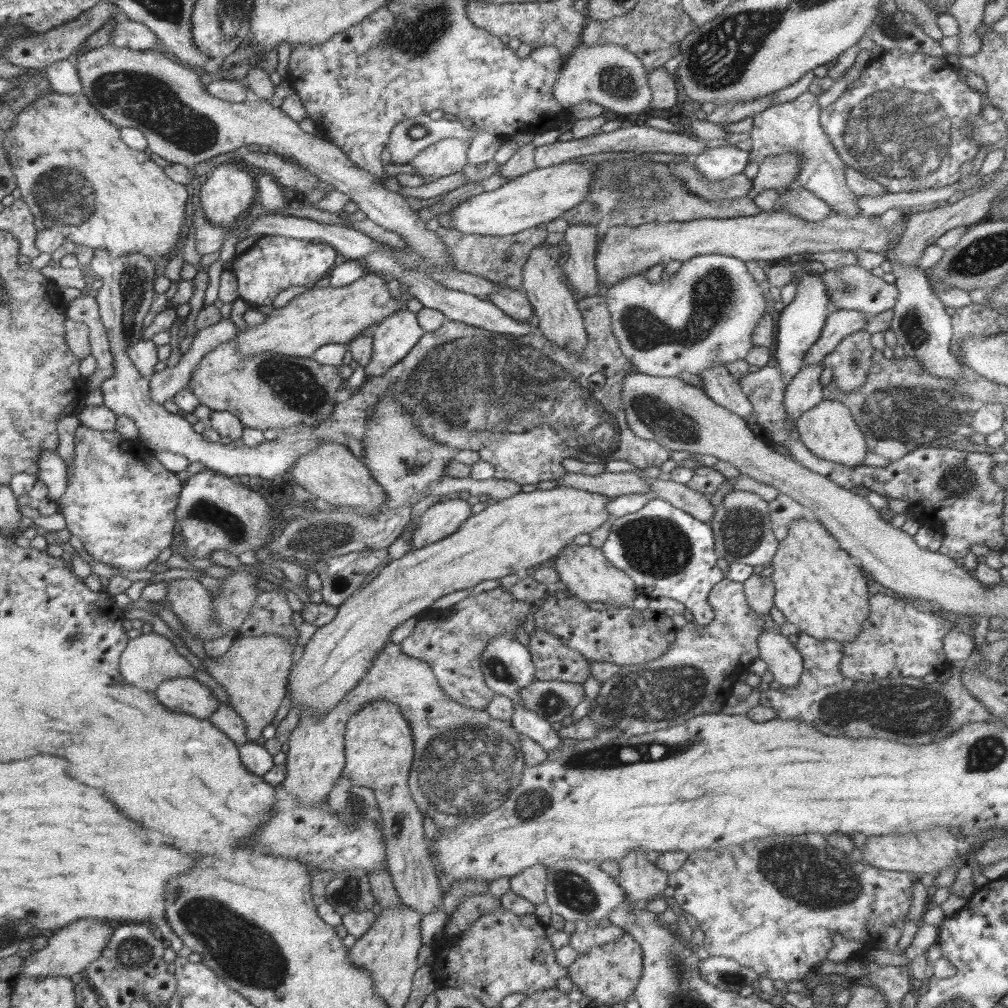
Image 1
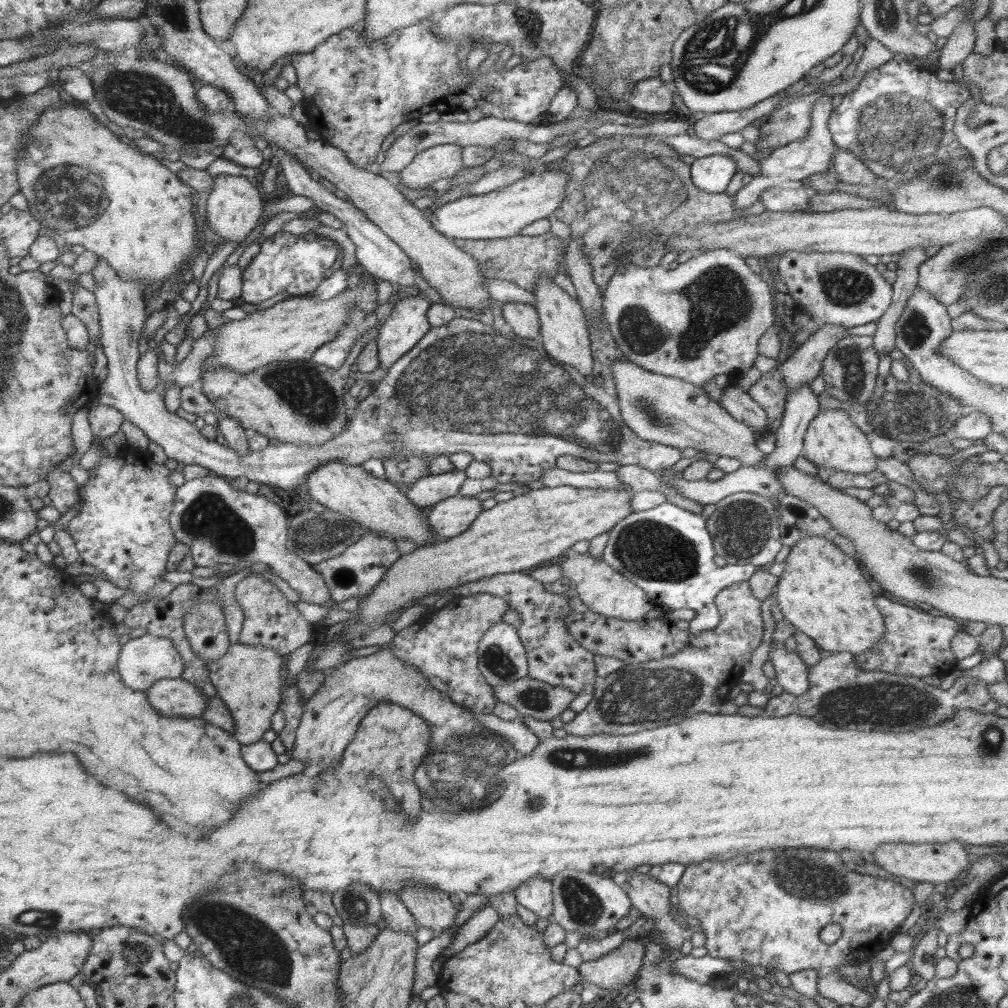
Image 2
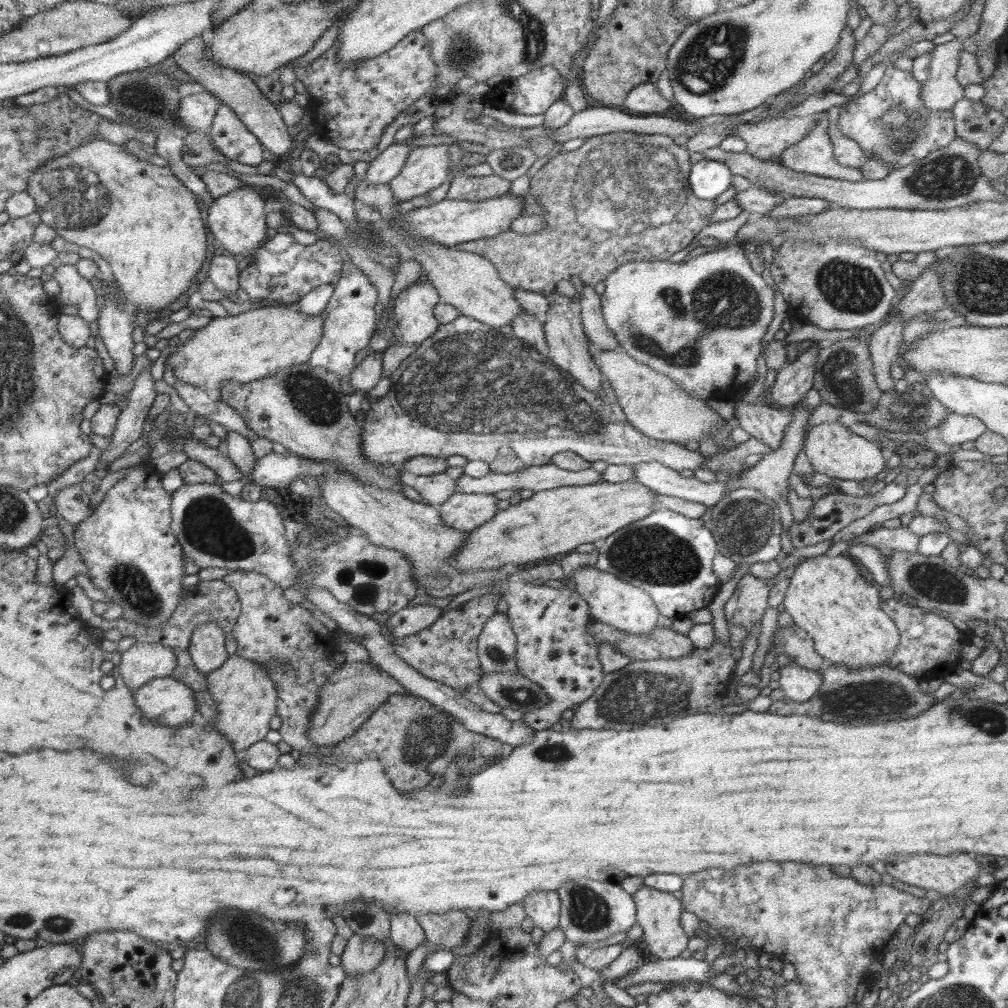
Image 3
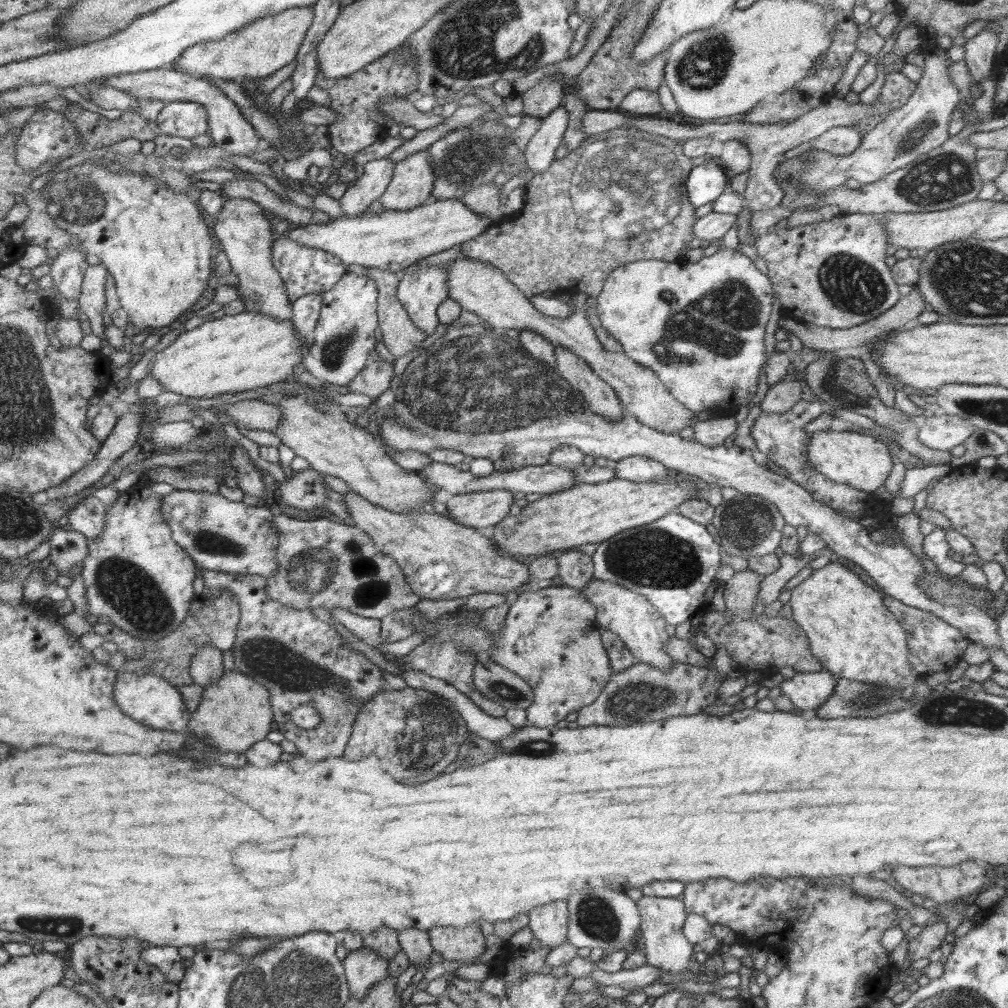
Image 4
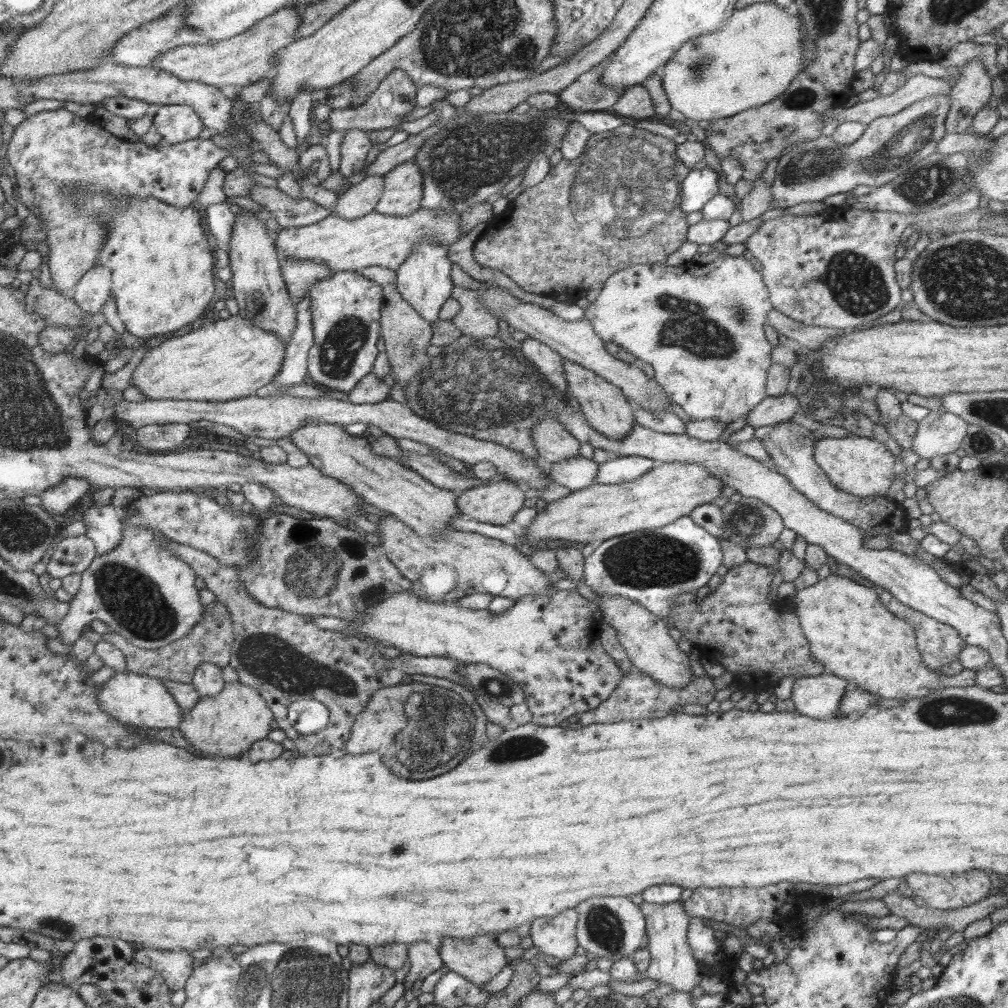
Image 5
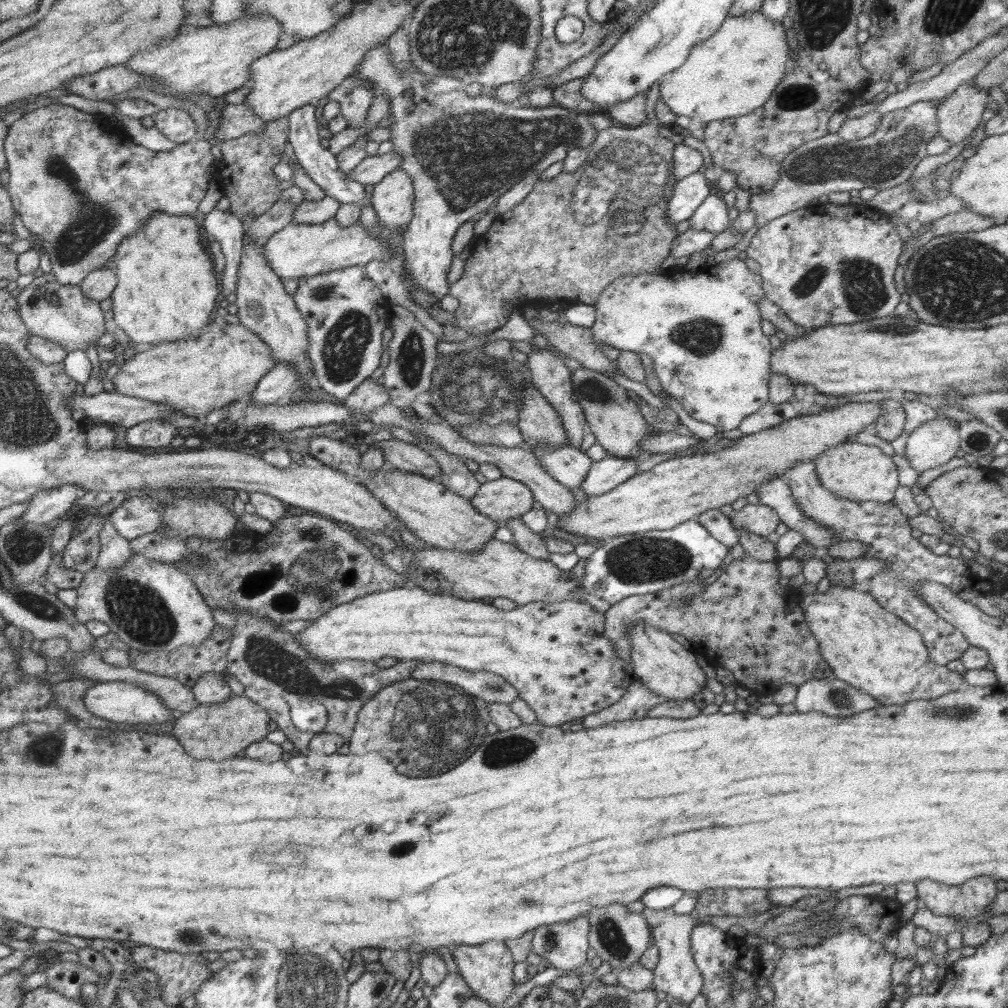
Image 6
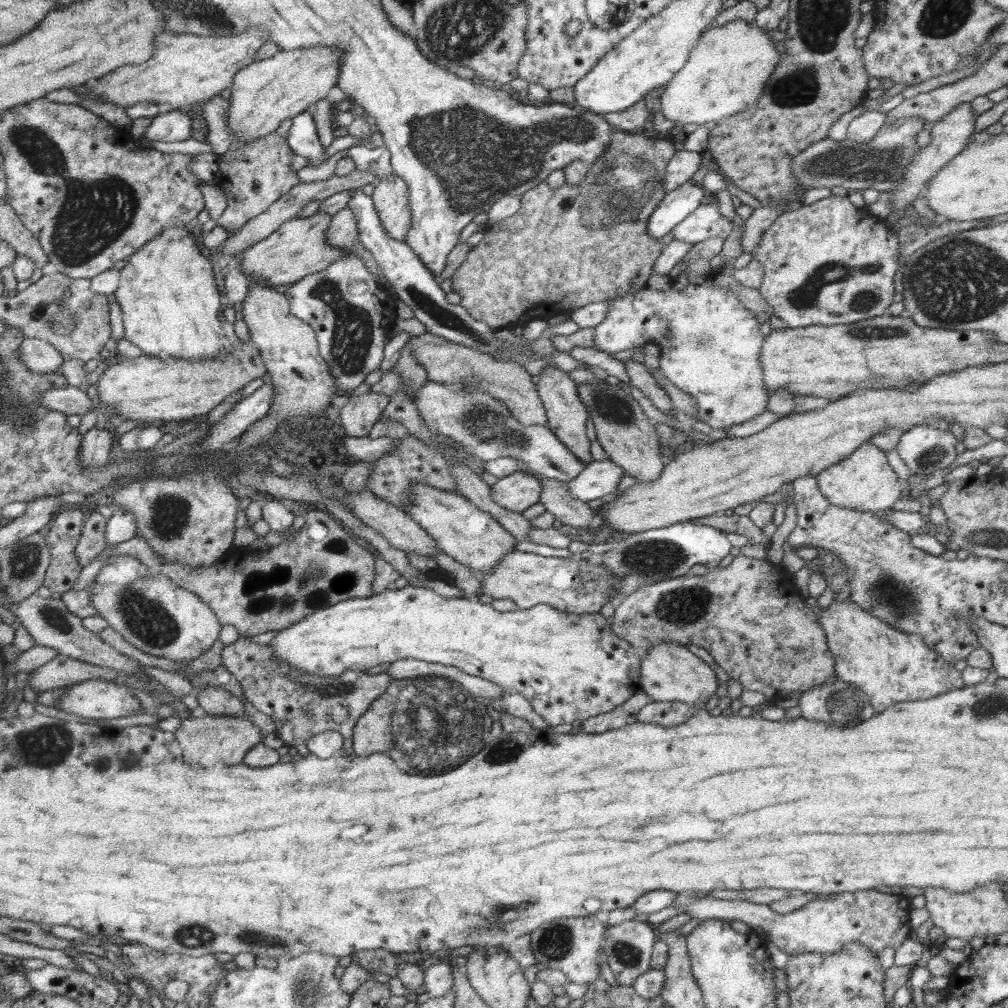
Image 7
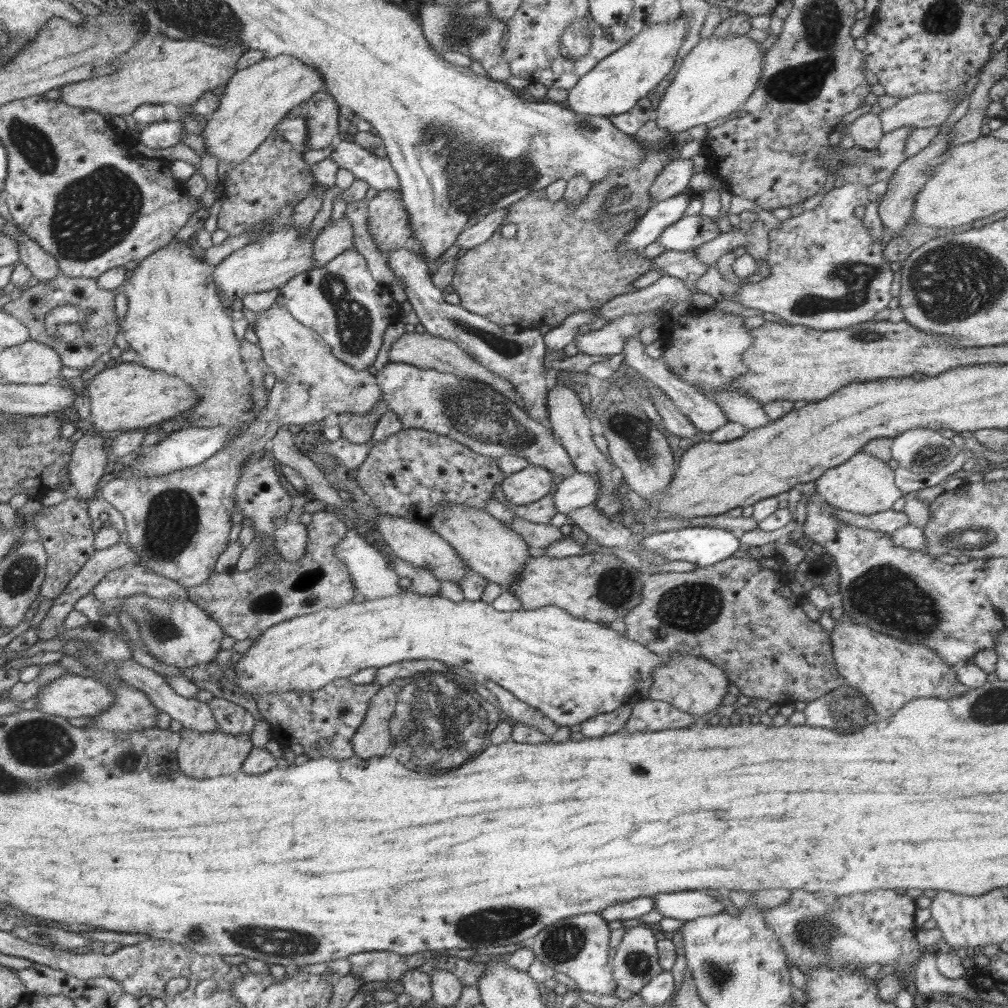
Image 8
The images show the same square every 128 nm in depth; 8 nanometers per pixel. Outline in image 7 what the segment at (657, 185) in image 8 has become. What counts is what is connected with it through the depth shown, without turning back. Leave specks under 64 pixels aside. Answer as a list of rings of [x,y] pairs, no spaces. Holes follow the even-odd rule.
[[[686,149],[675,151],[665,168],[664,190],[666,192],[674,190],[690,180],[702,166],[702,162],[699,152]]]

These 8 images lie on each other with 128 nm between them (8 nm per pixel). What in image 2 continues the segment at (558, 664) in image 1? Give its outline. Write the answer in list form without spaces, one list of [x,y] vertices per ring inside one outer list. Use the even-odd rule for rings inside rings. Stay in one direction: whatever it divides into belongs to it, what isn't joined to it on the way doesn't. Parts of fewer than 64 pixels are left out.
[[[520,572],[500,573],[448,589],[448,594],[460,594],[459,597],[469,597],[478,593],[505,598],[510,610],[515,610],[522,616],[522,623],[517,631],[528,657],[530,678],[550,686],[560,686],[576,696],[582,692],[593,691],[598,678],[593,661],[594,654],[580,646],[563,624],[563,618],[573,611],[568,603],[570,598],[546,591],[541,582],[529,574]]]

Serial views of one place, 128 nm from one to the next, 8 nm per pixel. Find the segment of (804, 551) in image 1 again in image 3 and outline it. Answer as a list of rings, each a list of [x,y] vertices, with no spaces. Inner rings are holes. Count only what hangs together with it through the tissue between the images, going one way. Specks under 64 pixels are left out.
[[[826,553],[805,558],[805,561],[795,565],[793,575],[790,576],[790,584],[788,585],[784,601],[784,610],[792,616],[794,624],[803,628],[814,641],[814,648],[818,654],[821,654],[826,660],[830,660],[833,665],[842,665],[851,669],[859,669],[862,667],[887,665],[887,660],[894,654],[900,642],[900,633],[895,622],[881,609],[881,596],[878,590],[867,583],[865,578],[860,575],[856,565],[847,556],[838,555],[834,557],[827,556]]]

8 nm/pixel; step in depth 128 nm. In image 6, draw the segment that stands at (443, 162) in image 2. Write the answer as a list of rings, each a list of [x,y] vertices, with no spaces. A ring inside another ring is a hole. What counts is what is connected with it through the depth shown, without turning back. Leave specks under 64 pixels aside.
[[[400,168],[393,170],[374,185],[370,195],[382,225],[394,232],[404,231],[414,217],[414,187],[410,175]]]

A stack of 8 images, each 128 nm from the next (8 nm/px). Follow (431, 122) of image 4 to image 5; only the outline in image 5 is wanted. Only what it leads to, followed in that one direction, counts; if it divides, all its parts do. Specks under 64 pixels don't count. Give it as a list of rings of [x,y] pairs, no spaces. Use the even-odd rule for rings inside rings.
[[[395,68],[379,85],[376,90],[355,109],[332,109],[326,124],[331,130],[346,130],[357,128],[365,131],[384,130],[400,124],[403,118],[414,110],[417,86],[405,70]]]

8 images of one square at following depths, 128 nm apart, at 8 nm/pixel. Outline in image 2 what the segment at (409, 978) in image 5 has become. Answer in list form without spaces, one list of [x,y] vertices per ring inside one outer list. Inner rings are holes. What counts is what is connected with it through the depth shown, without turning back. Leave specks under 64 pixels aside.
[[[380,892],[382,922],[395,931],[408,931],[415,936],[417,922],[394,892]]]

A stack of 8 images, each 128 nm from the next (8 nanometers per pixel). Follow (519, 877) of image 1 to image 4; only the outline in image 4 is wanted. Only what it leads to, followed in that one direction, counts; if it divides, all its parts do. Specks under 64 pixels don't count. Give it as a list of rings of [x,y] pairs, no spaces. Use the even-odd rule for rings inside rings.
[[[567,901],[549,902],[527,912],[527,926],[542,947],[556,948],[567,941],[568,909]]]

